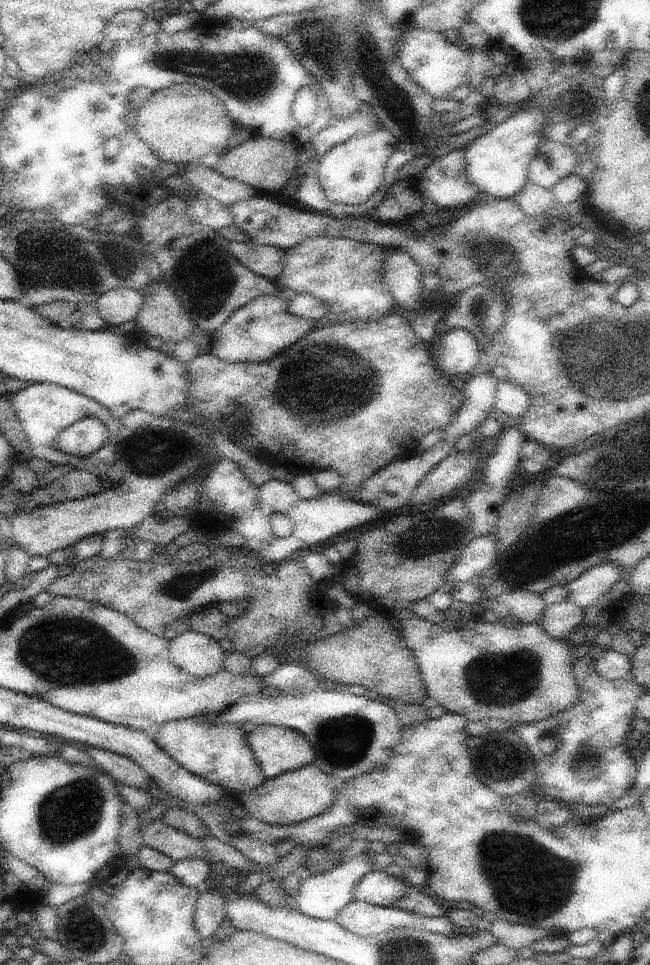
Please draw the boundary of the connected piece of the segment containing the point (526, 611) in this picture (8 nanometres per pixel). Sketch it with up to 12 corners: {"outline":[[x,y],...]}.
{"outline":[[523,589],[484,598],[482,608],[541,623],[547,606]]}

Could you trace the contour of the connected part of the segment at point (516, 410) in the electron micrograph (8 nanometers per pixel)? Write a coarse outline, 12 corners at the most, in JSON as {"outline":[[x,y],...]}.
{"outline":[[500,381],[495,407],[520,423],[530,406],[526,390]]}

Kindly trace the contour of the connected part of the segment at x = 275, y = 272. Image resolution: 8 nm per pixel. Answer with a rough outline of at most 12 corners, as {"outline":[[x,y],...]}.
{"outline":[[229,243],[248,271],[275,282],[284,274],[285,250]]}

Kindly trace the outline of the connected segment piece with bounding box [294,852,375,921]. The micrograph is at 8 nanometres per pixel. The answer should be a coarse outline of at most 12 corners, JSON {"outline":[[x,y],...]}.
{"outline":[[370,855],[326,873],[303,874],[299,912],[335,921],[354,901],[356,884],[375,871]]}

